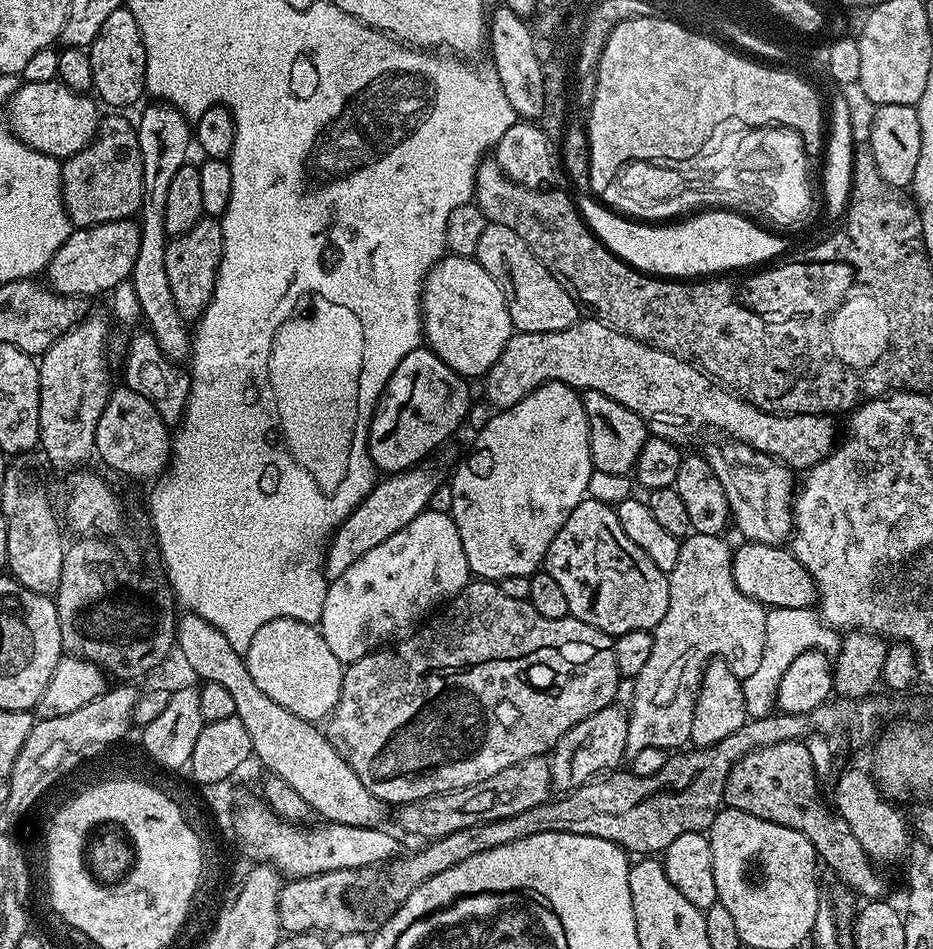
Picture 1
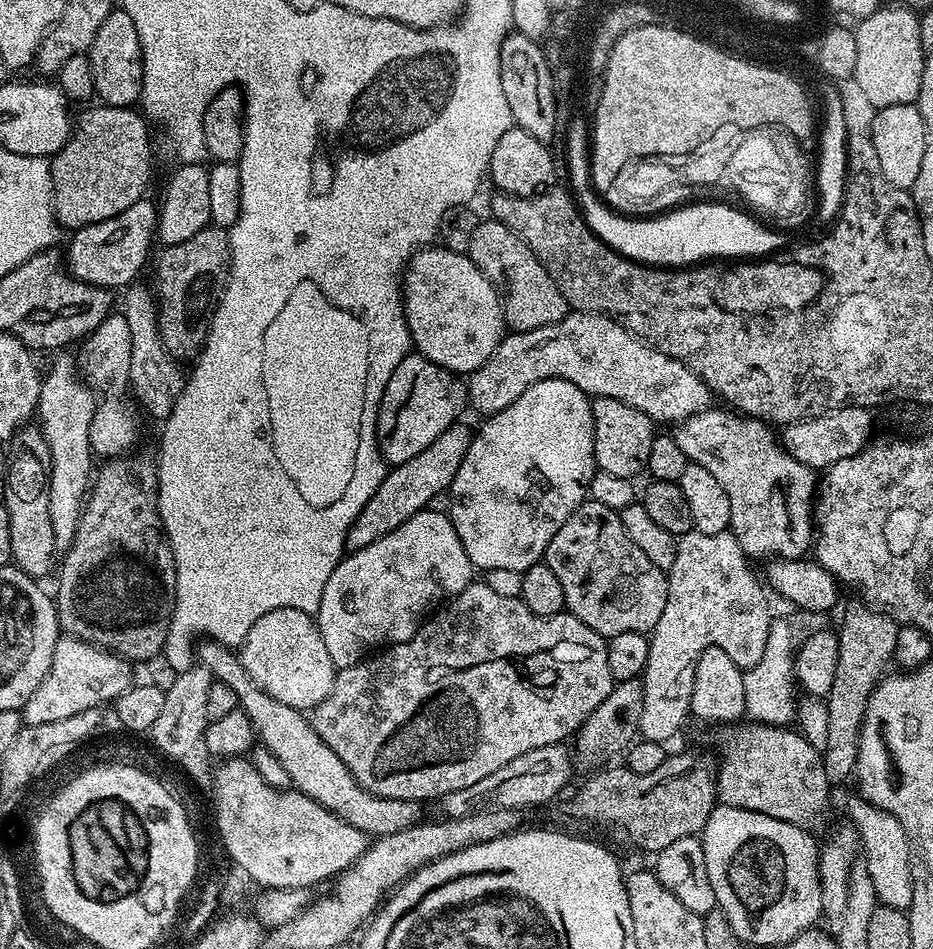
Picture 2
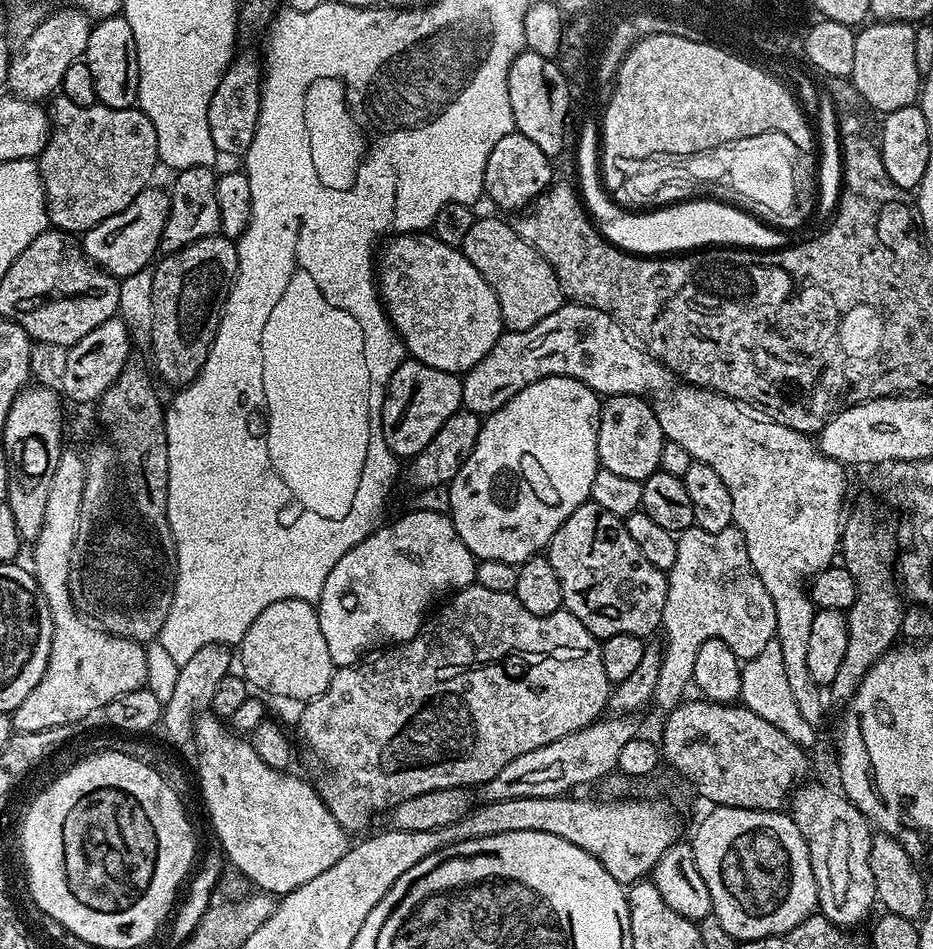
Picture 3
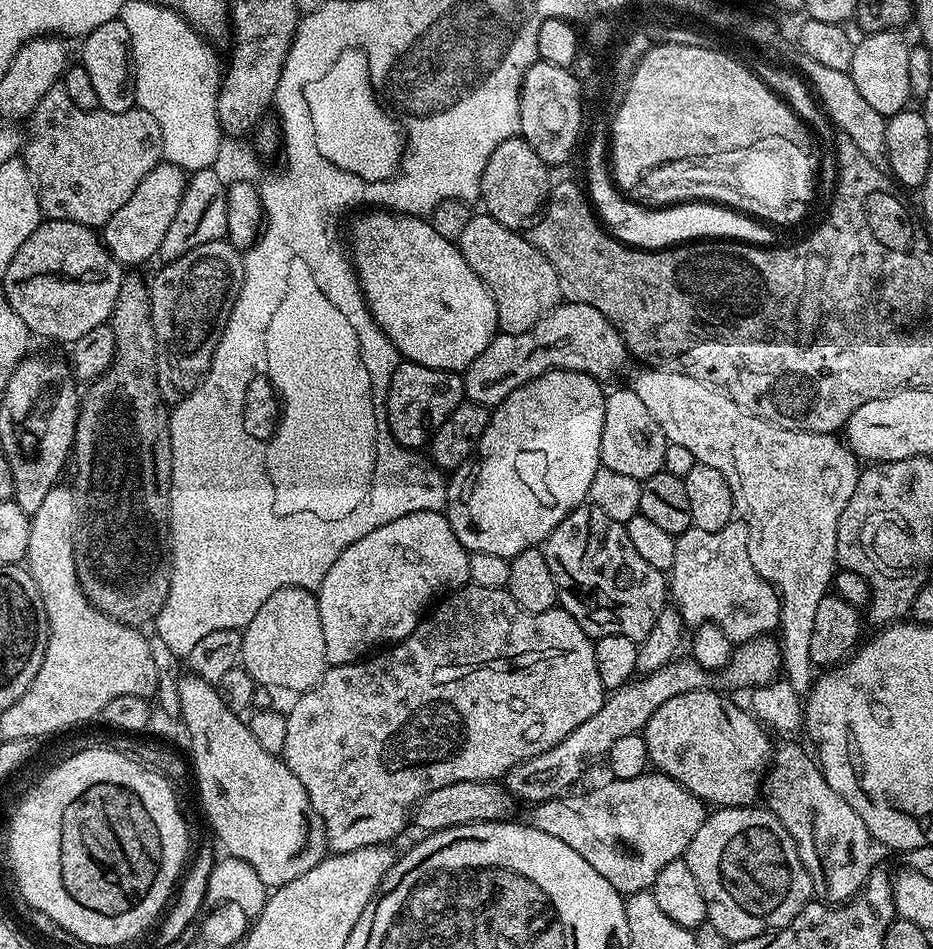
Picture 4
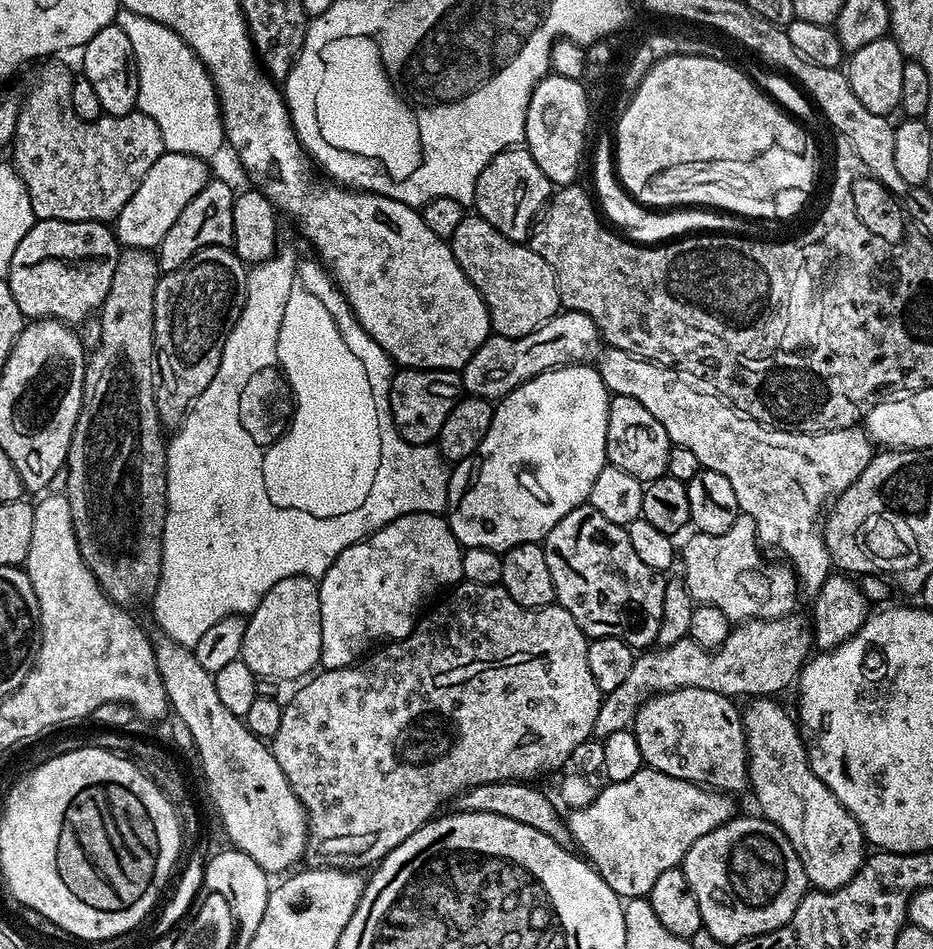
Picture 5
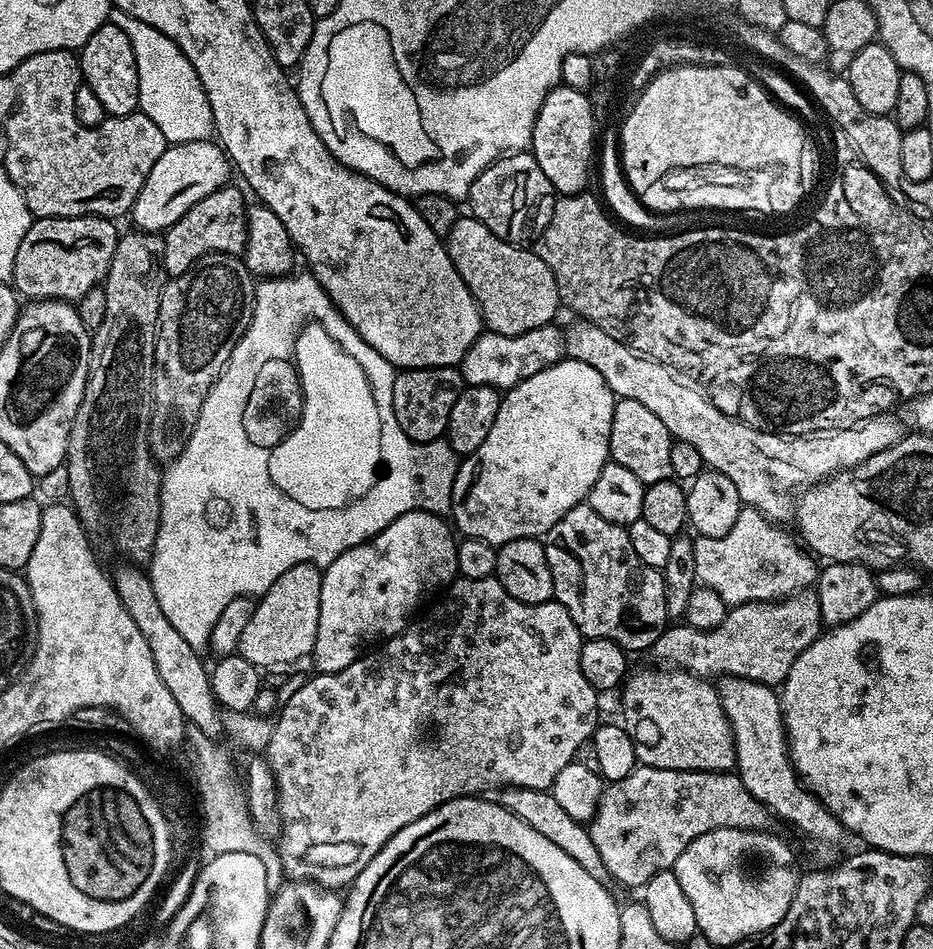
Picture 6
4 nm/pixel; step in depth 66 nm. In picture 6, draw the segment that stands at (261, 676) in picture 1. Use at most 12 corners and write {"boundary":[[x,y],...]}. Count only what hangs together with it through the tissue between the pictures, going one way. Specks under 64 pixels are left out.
{"boundary":[[290,566],[259,597],[238,655],[261,670],[311,657],[322,572]]}

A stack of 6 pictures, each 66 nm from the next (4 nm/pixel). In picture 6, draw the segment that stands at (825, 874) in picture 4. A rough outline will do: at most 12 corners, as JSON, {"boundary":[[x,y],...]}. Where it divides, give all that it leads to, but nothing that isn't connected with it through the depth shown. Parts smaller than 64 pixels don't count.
{"boundary":[[722,676],[734,772],[816,844],[844,825],[788,757],[777,689]]}

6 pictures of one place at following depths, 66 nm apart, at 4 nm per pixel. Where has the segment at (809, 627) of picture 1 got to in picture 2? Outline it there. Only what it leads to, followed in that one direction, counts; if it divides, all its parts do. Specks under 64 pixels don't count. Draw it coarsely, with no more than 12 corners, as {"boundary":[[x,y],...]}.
{"boundary":[[773,619],[762,658],[743,676],[755,723],[795,721],[793,626]]}

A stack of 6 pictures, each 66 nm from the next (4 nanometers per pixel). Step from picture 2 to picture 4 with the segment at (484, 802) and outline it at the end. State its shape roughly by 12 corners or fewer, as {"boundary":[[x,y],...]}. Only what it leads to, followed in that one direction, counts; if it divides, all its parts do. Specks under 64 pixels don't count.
{"boundary":[[680,658],[623,684],[562,742],[511,768],[513,796],[552,800],[643,733],[654,710],[707,689]]}

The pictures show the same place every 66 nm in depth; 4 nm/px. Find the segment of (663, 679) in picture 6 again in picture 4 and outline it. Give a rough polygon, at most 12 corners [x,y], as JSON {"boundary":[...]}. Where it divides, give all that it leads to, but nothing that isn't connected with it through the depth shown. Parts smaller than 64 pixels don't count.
{"boundary":[[719,691],[662,702],[649,761],[708,806],[757,803],[774,743]]}

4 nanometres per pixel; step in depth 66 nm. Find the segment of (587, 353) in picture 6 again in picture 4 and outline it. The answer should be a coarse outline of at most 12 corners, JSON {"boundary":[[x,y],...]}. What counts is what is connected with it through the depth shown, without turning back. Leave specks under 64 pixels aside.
{"boundary":[[681,372],[630,386],[669,444],[726,480],[780,595],[781,669],[810,634],[862,464]]}

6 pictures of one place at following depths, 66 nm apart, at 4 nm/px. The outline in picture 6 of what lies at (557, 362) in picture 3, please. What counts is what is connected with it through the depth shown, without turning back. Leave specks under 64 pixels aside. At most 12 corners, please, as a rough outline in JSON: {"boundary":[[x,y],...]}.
{"boundary":[[555,323],[481,331],[458,365],[465,385],[507,390],[565,359]]}

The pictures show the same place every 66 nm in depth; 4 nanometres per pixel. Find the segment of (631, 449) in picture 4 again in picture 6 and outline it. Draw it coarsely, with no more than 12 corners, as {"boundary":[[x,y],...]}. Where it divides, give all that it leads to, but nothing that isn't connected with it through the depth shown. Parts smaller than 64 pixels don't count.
{"boundary":[[617,399],[608,455],[645,486],[672,476],[673,438],[642,402]]}

